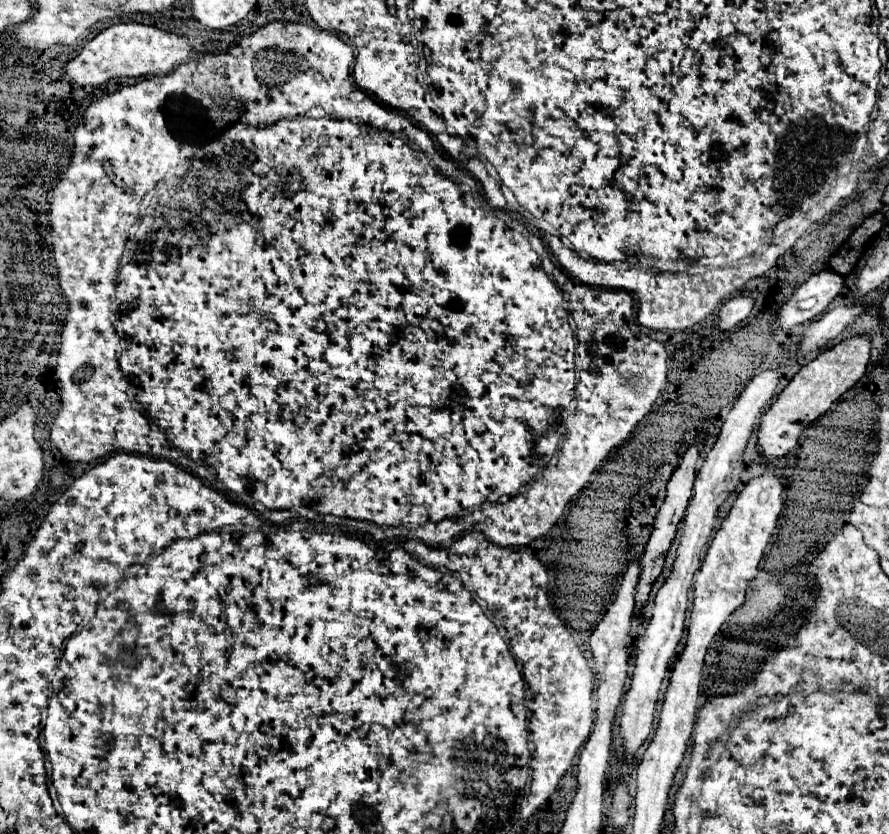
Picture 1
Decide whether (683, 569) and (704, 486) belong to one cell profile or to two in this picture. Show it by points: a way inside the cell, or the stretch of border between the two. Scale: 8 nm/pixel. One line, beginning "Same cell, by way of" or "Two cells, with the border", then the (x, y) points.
Same cell, by way of (698, 528)

